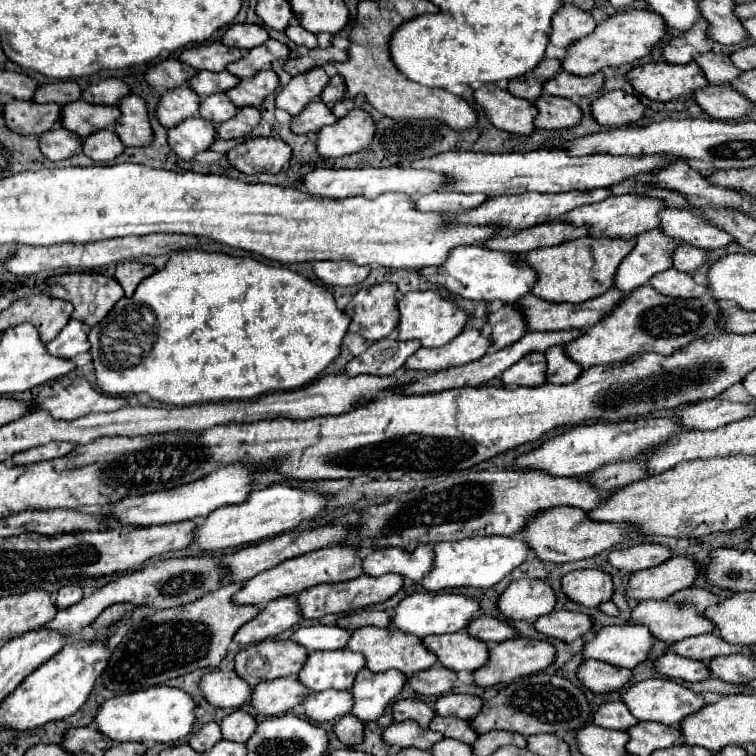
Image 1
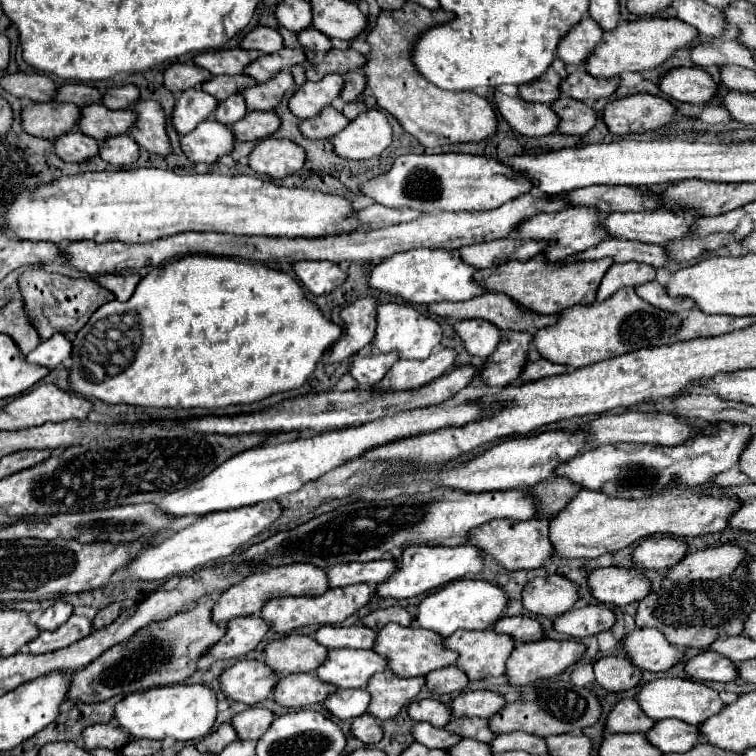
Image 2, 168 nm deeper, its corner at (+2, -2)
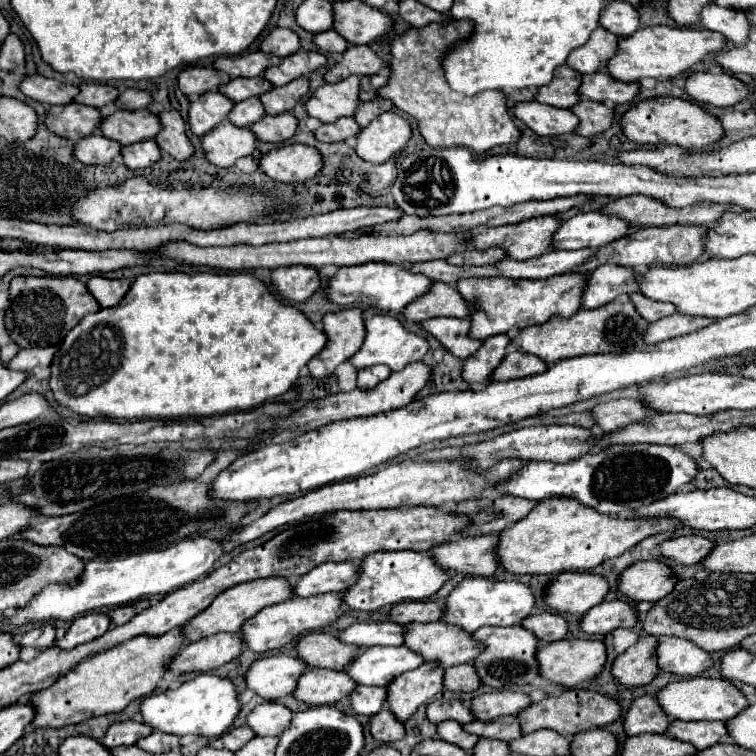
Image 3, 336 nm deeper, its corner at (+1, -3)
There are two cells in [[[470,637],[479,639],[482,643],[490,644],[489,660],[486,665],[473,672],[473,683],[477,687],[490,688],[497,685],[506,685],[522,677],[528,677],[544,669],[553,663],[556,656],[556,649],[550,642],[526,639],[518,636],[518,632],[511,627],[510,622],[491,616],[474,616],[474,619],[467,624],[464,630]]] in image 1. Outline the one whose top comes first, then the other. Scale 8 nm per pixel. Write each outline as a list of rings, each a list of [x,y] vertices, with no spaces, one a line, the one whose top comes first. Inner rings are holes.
[[[474,616],[464,630],[470,637],[479,639],[482,643],[495,644],[507,639],[518,637],[518,632],[511,627],[510,622],[491,616]]]
[[[513,637],[501,643],[492,644],[489,648],[489,660],[486,665],[473,672],[473,683],[477,687],[490,688],[497,685],[506,685],[522,677],[528,677],[544,669],[553,663],[556,656],[556,649],[550,642],[526,639],[525,637]]]

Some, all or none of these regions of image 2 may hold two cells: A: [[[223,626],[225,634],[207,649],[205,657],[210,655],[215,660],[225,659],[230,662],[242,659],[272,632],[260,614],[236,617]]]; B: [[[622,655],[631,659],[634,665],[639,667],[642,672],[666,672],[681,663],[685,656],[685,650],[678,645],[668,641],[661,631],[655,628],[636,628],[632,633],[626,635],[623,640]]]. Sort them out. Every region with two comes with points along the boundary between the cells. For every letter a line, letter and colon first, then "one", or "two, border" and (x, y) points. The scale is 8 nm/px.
A: one
B: one

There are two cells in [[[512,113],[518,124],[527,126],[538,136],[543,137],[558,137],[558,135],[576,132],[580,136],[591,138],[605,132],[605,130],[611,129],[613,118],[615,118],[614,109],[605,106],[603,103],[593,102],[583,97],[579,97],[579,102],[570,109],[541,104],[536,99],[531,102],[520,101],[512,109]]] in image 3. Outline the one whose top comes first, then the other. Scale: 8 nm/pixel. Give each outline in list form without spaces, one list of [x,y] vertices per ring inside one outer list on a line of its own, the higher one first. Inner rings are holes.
[[[579,97],[579,102],[570,110],[578,117],[576,134],[589,138],[611,129],[613,118],[615,118],[614,109],[583,97]]]
[[[536,99],[517,102],[512,113],[518,124],[543,137],[573,133],[579,124],[578,117],[570,109],[541,104]]]

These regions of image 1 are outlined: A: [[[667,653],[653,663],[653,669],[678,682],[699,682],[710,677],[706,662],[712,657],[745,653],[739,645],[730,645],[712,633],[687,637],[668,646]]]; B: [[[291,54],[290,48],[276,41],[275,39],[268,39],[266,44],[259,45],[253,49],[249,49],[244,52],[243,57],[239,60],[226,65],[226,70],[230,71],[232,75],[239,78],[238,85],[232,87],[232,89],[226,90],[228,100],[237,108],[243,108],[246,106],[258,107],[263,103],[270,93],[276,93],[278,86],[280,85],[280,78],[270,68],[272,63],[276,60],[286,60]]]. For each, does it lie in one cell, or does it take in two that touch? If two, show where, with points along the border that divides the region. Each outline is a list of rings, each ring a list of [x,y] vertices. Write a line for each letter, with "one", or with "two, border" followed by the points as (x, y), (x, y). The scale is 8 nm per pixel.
A: two, border (668, 652), (675, 652), (681, 656), (705, 662)
B: two, border (269, 68), (259, 70), (240, 80)

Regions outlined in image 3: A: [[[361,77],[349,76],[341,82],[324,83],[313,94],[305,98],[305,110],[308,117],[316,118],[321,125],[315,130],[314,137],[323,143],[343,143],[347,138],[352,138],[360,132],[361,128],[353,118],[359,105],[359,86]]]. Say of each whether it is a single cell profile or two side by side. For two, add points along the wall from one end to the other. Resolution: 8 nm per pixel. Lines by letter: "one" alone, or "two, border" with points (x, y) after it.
A: two, border (352, 117), (344, 115), (333, 121), (321, 123)

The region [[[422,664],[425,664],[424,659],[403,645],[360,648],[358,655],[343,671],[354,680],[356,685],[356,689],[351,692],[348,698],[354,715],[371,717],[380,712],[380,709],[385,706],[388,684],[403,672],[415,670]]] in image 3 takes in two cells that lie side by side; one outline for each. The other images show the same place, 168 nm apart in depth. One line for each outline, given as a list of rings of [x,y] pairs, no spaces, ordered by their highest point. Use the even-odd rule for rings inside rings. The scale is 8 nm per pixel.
[[[371,646],[360,648],[346,672],[355,685],[388,687],[397,676],[425,664],[418,653],[406,646]]]
[[[356,685],[349,698],[354,715],[374,716],[385,706],[386,687]]]

